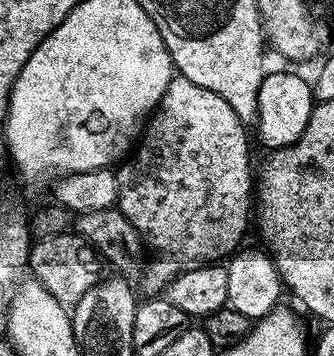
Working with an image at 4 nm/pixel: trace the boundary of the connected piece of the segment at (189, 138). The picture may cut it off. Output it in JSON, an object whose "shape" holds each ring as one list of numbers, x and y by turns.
{"shape":[[176,75,173,76,170,87,166,87,166,95,162,95,156,112,148,118,148,123,144,127,144,132,135,146,134,152,119,166,121,169,115,170,118,183,116,205,120,213,126,215,126,219,130,219,132,226,140,232,141,237,151,248,153,245,160,252,156,257,156,262,152,266,149,264,139,278,141,287,148,292,145,294,163,294,170,282,185,268,184,260,187,257,193,257,193,262,196,263,216,263,237,252,238,246,241,244,239,241,243,239,244,232,248,229,248,200,251,197,253,200,254,197,254,165,252,169,252,161,248,158,248,133,244,129,247,129,245,122,240,121,238,115,234,115,234,107,230,107,230,103,226,103,226,99,222,99,222,95,214,95,214,91,206,91,206,87,198,87,198,83,190,83,190,79]]}

